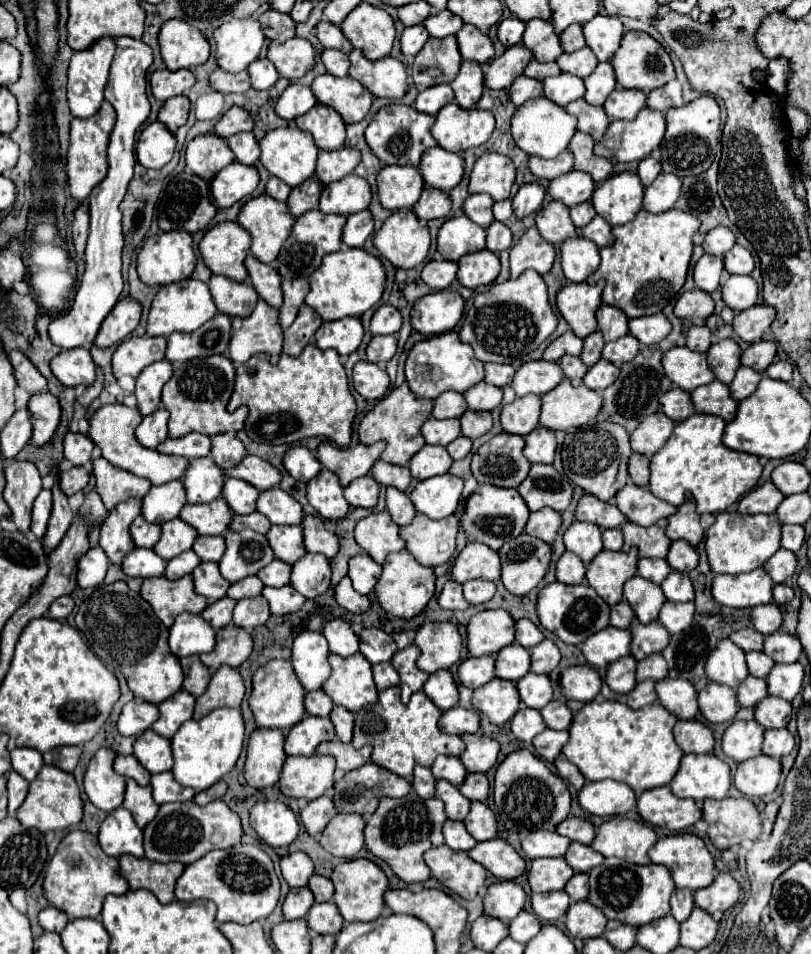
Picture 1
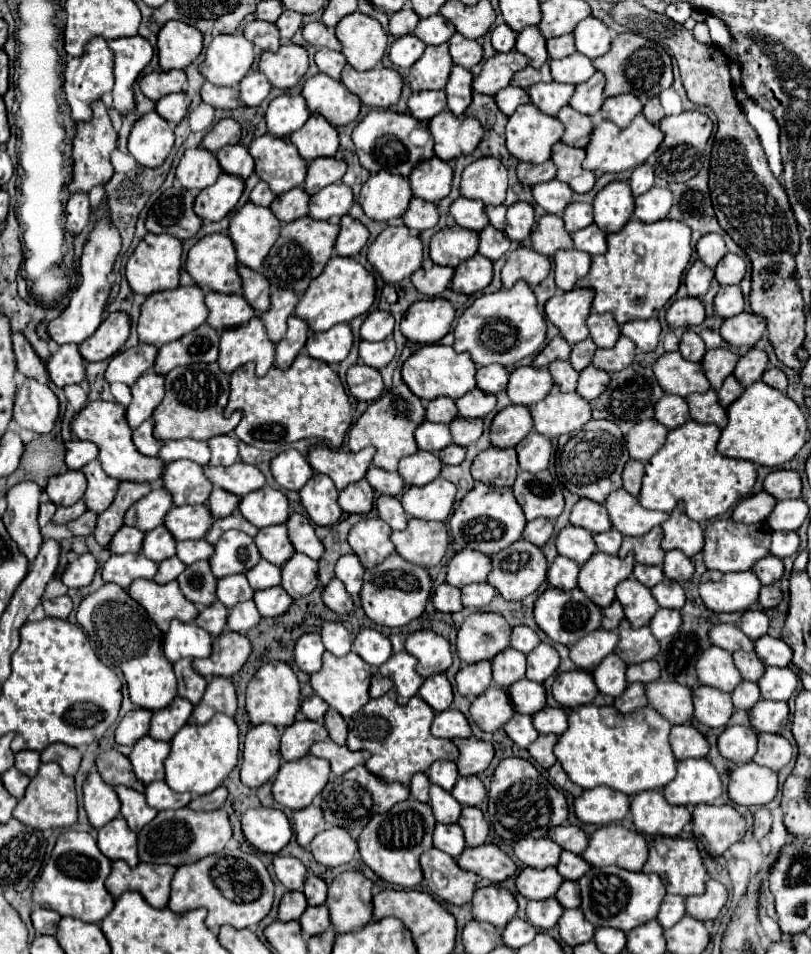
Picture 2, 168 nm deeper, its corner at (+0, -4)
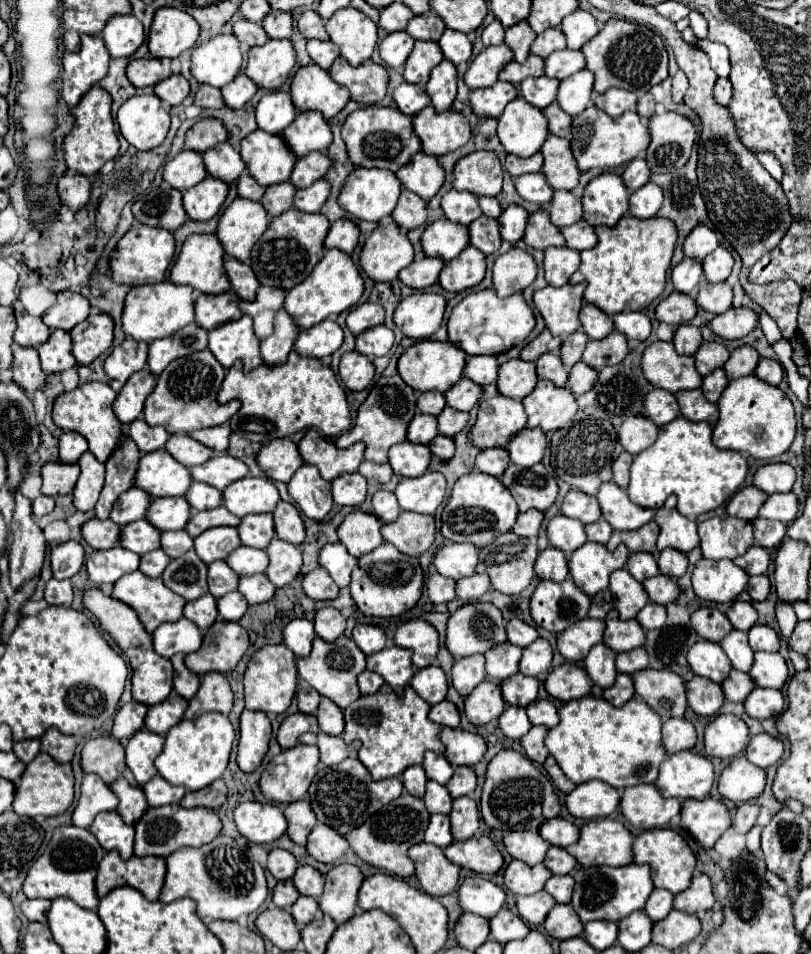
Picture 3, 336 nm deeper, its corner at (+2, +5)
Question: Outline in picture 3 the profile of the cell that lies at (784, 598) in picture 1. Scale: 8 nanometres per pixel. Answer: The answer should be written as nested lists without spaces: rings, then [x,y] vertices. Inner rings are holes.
[[[752,576],[748,582],[748,592],[756,602],[766,600],[766,596],[770,594],[770,580],[766,576]]]

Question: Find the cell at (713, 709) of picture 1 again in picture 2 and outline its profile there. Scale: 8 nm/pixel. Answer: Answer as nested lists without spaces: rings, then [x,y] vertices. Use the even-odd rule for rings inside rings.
[[[698,687],[692,693],[694,697],[694,717],[708,727],[726,727],[732,715],[730,693],[724,693],[714,687]]]

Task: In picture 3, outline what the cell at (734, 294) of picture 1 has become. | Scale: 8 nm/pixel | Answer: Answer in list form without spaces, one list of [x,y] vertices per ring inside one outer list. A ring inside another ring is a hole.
[[[726,282],[702,284],[698,290],[696,304],[712,314],[724,314],[732,308],[732,288]]]

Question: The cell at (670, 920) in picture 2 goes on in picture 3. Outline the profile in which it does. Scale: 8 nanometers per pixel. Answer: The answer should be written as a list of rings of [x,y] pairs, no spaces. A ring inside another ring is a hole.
[[[654,890],[654,892],[650,894],[650,898],[648,898],[648,902],[646,902],[644,912],[646,912],[654,922],[664,920],[664,918],[670,914],[670,910],[674,908],[672,902],[674,902],[674,894],[672,894],[672,892],[668,892],[668,890]]]

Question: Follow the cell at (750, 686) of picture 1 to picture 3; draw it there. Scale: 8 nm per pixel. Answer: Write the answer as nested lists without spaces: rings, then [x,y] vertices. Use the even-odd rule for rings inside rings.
[[[732,670],[728,680],[724,680],[724,694],[726,694],[726,700],[730,702],[744,702],[746,696],[756,688],[754,680],[750,678],[750,674],[744,674],[740,670]]]

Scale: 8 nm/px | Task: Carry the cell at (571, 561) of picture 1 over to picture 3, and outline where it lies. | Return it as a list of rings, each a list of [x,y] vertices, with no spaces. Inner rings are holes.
[[[548,546],[544,552],[538,554],[534,572],[542,580],[562,582],[568,578],[568,556],[562,550]]]

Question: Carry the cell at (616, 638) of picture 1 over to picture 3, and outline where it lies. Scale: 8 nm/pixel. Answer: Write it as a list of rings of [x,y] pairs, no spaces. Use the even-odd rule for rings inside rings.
[[[594,618],[580,620],[580,624],[574,624],[572,628],[568,628],[568,632],[558,634],[560,654],[570,662],[580,664],[584,656],[590,652],[590,648],[604,640],[604,628],[606,624],[600,620]]]

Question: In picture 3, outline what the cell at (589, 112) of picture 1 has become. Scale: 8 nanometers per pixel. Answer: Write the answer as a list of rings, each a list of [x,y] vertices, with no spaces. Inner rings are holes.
[[[552,102],[548,108],[544,108],[544,116],[548,118],[548,130],[554,136],[570,138],[572,132],[572,116],[564,112],[556,102]]]

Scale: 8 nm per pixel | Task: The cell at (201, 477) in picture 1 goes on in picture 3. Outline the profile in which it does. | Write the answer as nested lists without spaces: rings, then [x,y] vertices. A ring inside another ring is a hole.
[[[156,450],[140,458],[136,486],[150,496],[186,496],[192,484],[190,470],[176,462],[166,450]]]

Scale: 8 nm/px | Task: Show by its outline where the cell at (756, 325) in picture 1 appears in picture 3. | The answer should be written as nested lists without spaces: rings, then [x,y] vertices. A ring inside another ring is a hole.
[[[730,308],[728,312],[716,316],[710,322],[710,328],[714,334],[718,334],[724,340],[738,340],[750,334],[758,326],[758,314],[752,308]]]

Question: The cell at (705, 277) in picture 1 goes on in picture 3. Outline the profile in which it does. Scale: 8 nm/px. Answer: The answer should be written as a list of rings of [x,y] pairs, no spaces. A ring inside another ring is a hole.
[[[684,258],[674,270],[672,270],[672,282],[674,282],[674,288],[678,292],[684,292],[684,294],[690,294],[698,288],[698,284],[702,282],[702,264],[698,260],[692,260],[692,258]]]

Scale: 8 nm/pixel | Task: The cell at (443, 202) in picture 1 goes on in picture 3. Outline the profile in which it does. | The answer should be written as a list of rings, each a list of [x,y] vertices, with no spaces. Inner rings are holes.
[[[402,190],[398,206],[392,212],[392,218],[396,220],[396,224],[404,230],[412,230],[422,226],[426,222],[426,216],[428,216],[426,200],[422,200],[410,190]]]

